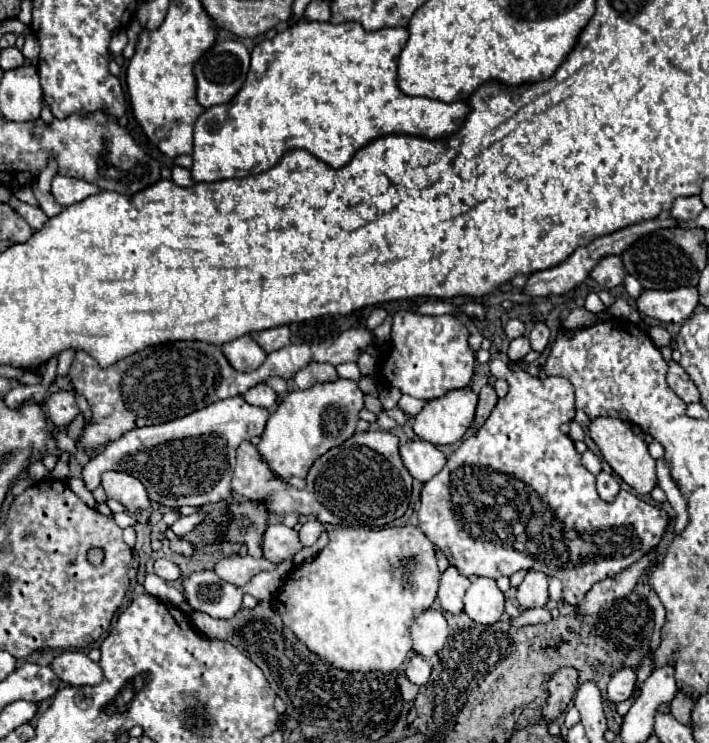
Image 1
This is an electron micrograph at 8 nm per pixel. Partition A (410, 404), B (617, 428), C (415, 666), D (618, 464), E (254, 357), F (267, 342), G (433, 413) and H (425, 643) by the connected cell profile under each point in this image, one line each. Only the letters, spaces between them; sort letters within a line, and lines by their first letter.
A
B D
C
E
F
G
H

